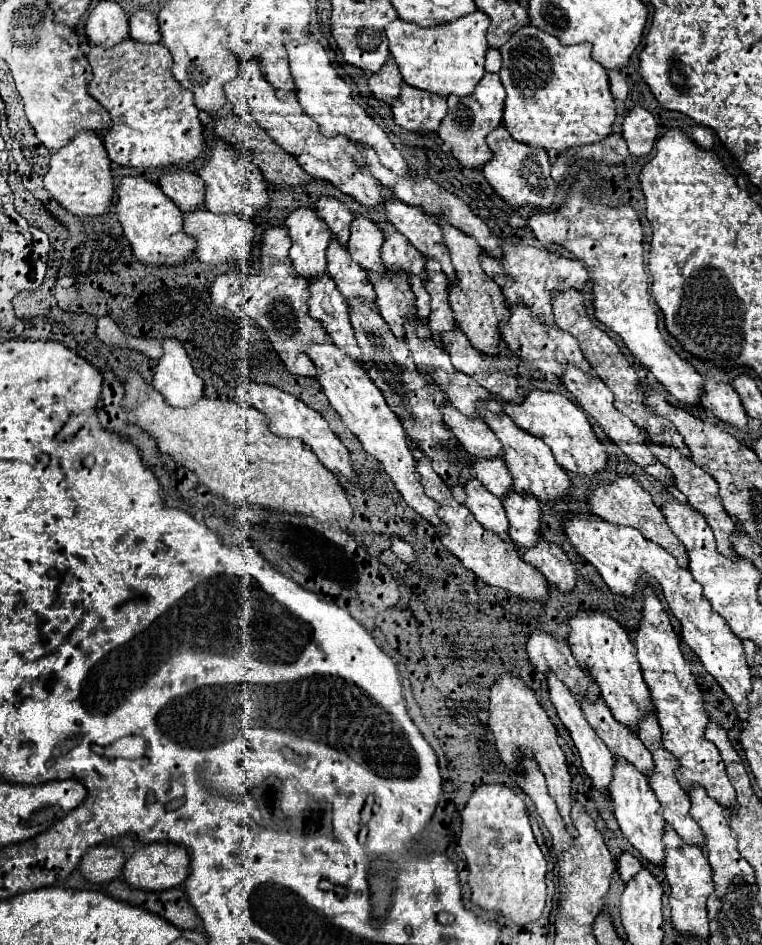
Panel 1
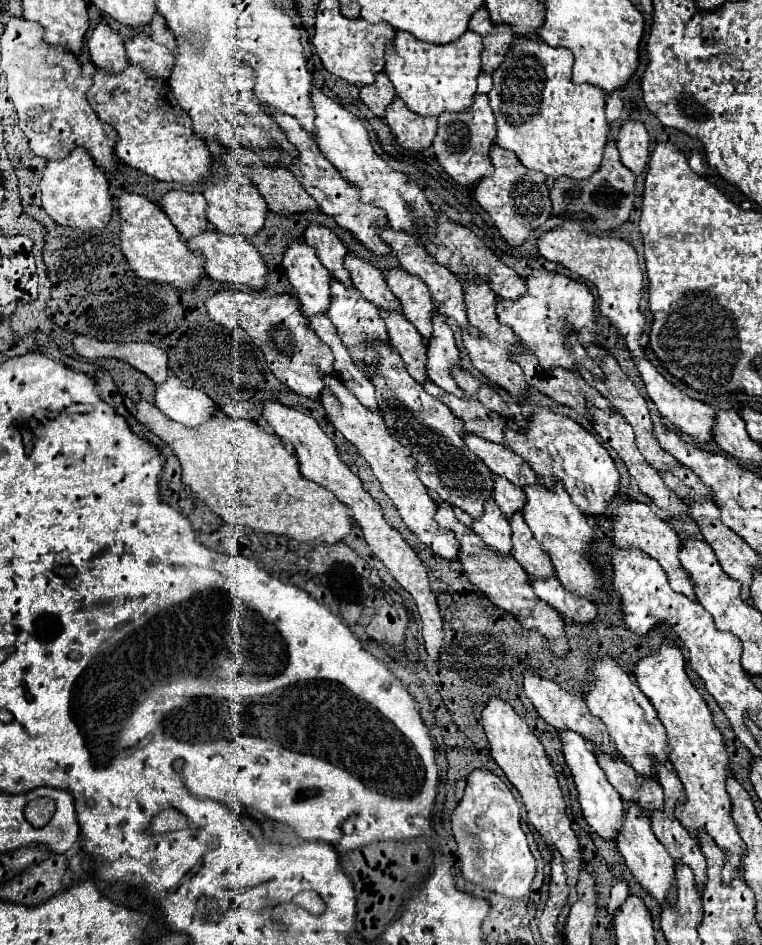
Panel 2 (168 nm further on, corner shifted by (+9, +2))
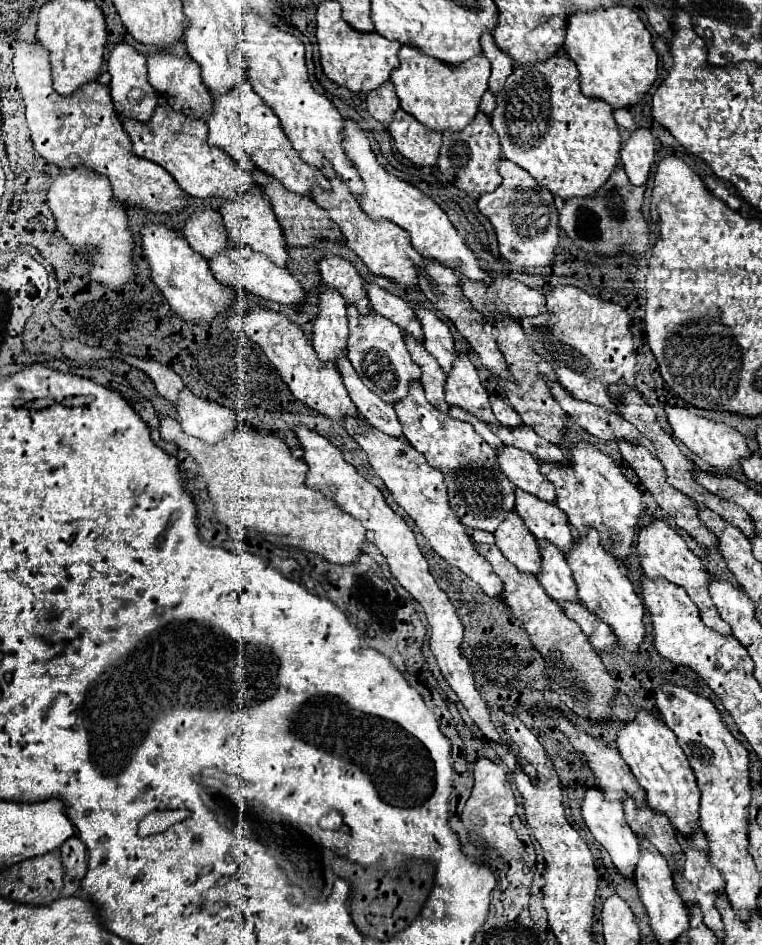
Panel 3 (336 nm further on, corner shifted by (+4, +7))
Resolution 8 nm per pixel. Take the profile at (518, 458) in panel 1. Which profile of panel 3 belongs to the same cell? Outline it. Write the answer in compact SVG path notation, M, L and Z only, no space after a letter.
M588 528L588 532L574 540L574 546L570 552L566 552L566 560L572 568L574 582L578 586L578 598L580 602L592 610L600 620L610 624L614 634L618 636L618 642L628 650L638 650L644 640L644 606L640 598L634 592L632 582L628 580L624 566L604 550L600 544L600 534L594 528Z

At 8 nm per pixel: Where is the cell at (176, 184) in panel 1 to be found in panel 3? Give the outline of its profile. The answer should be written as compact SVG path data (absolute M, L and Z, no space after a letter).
M196 208L194 214L186 220L182 232L188 244L204 258L214 256L214 252L226 248L228 244L222 216L212 208Z

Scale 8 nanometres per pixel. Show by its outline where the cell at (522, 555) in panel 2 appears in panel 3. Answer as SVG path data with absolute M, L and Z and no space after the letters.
M538 540L538 550L542 556L542 564L540 572L536 574L536 580L546 590L546 594L560 604L566 600L578 600L570 566L564 554L552 542L546 540Z

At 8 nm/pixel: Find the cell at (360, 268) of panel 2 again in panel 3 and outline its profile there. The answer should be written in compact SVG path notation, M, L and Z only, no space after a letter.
M364 284L364 290L368 294L368 300L370 300L374 312L392 320L394 324L398 324L404 332L412 334L414 338L422 340L420 320L416 318L414 310L410 308L410 304L406 300L402 300L400 296L380 288L378 284Z

